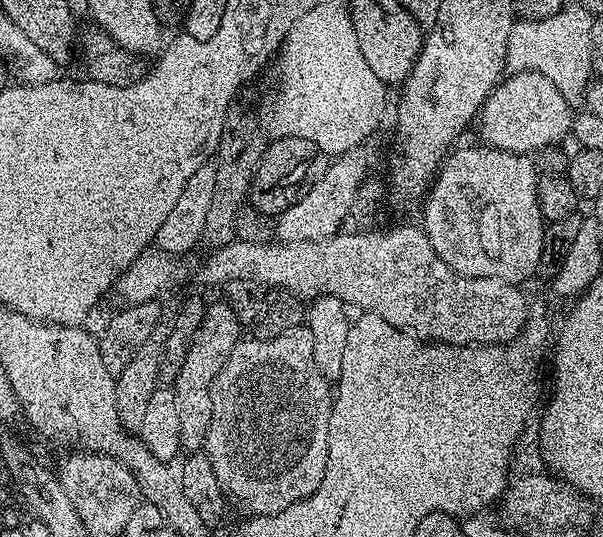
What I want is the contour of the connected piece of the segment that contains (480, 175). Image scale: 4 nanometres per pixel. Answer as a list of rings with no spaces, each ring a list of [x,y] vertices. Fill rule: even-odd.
[[[474,144],[467,146],[464,150],[455,148],[448,153],[443,160],[443,165],[439,168],[439,173],[435,175],[425,197],[422,199],[423,205],[423,222],[421,228],[427,233],[429,244],[433,246],[433,252],[441,258],[453,270],[466,278],[496,278],[516,284],[523,284],[526,278],[535,278],[539,261],[541,260],[541,244],[543,243],[543,232],[545,223],[539,212],[539,205],[536,202],[537,194],[537,171],[532,159],[526,154],[514,154],[504,150],[492,150],[490,146]]]

